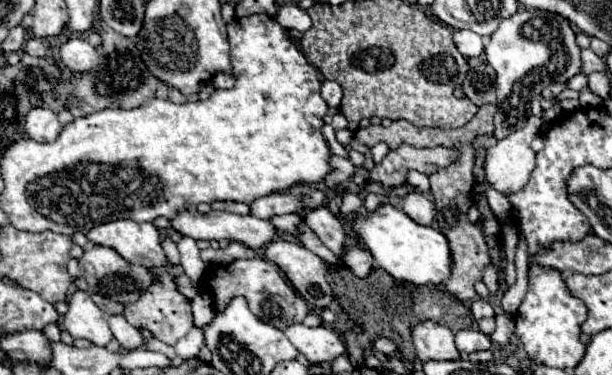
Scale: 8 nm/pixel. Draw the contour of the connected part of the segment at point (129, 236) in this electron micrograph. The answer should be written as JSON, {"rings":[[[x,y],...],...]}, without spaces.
{"rings":[[[112,220],[92,228],[88,232],[88,238],[94,244],[114,248],[124,260],[132,264],[148,268],[166,266],[172,276],[182,274],[182,266],[168,264],[166,254],[162,250],[160,232],[152,222],[138,224],[134,220]]]}

